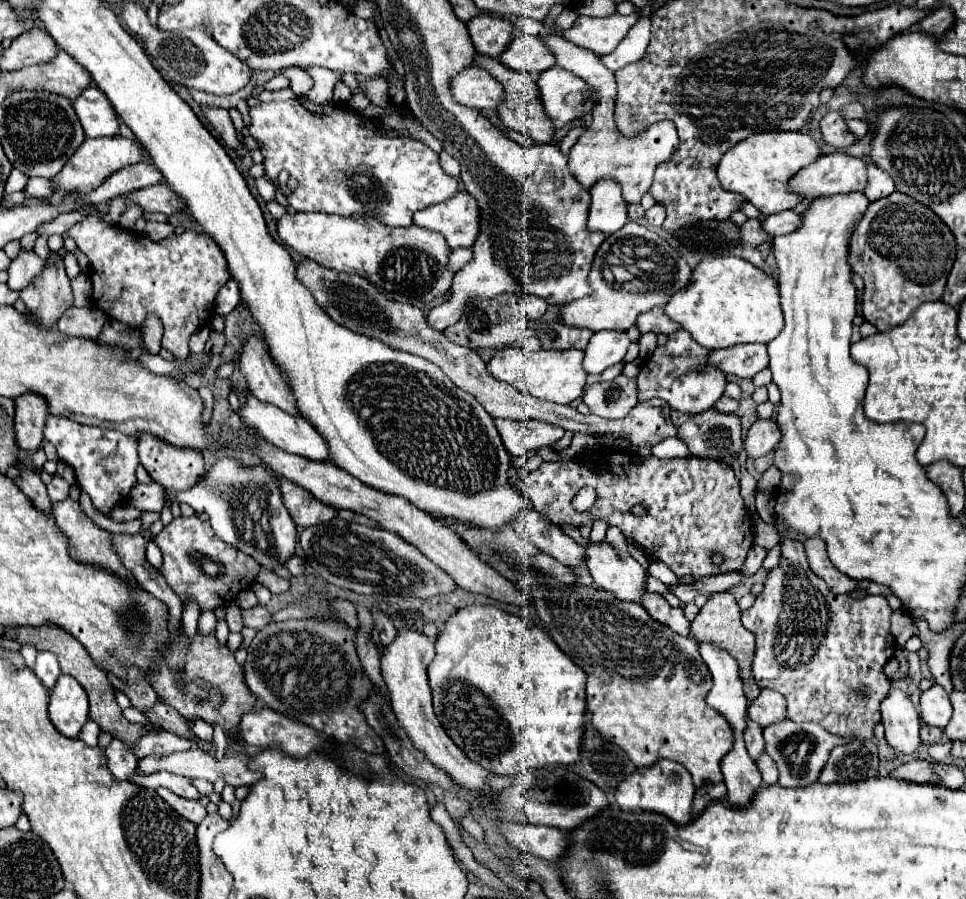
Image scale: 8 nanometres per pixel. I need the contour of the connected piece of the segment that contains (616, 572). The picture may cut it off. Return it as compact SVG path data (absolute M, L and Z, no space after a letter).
M610 542L584 546L586 568L598 588L612 592L620 600L640 602L644 590L644 570L628 554L610 546Z

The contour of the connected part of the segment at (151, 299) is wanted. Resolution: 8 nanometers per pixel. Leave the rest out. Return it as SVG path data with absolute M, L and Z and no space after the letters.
M90 216L74 224L68 236L90 258L92 300L96 306L106 316L132 328L142 328L146 314L156 314L164 322L162 346L176 358L188 354L190 336L210 320L218 290L232 278L228 276L228 264L224 264L224 252L212 244L210 236L198 230L186 230L154 242L146 234L138 236L118 224Z

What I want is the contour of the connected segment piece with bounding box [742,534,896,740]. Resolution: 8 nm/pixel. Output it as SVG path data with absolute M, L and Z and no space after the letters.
M780 534L780 546L782 546L780 562L778 562L776 568L772 568L768 572L762 594L756 598L752 608L742 612L744 628L748 628L756 636L756 656L754 656L754 666L752 666L752 674L756 678L756 684L760 688L770 688L770 690L776 690L782 696L786 696L786 700L788 700L788 718L794 720L794 722L816 722L816 724L824 726L828 732L832 732L832 734L854 736L858 740L870 740L874 736L872 734L874 726L880 722L880 700L890 690L890 680L882 674L882 668L894 656L894 650L896 650L894 636L890 634L890 614L892 614L892 610L890 610L890 606L888 606L884 596L864 596L864 598L856 600L856 598L852 598L848 594L832 594L830 588L826 588L824 580L820 580L808 568L808 560L806 560L806 554L804 554L804 544L800 540L794 540L794 538L788 538L786 534Z

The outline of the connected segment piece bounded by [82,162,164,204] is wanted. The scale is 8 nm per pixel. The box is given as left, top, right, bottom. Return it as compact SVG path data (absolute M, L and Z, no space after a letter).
M140 162L114 172L110 178L104 180L102 186L98 186L92 194L84 195L82 200L88 204L102 204L112 200L114 196L128 194L132 190L142 190L142 188L160 184L162 180L164 176L152 162Z

